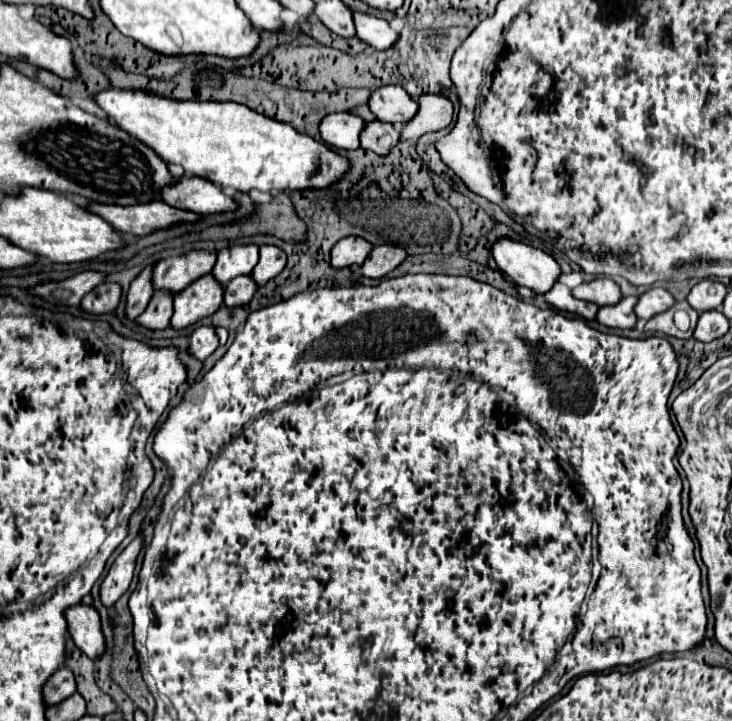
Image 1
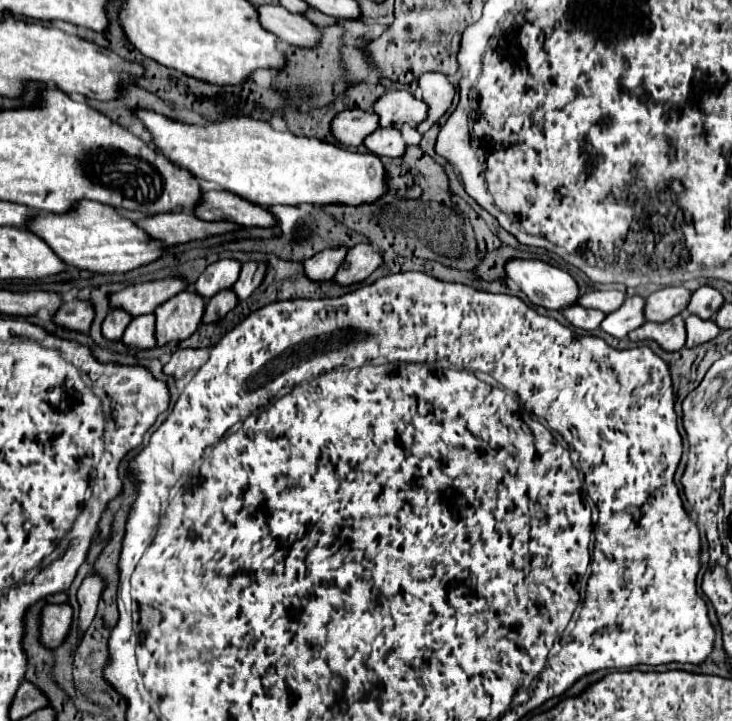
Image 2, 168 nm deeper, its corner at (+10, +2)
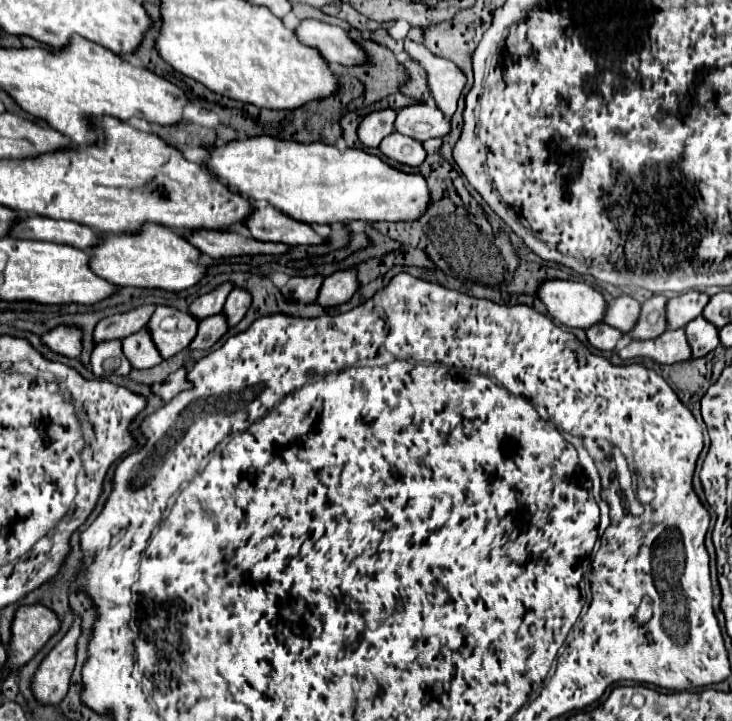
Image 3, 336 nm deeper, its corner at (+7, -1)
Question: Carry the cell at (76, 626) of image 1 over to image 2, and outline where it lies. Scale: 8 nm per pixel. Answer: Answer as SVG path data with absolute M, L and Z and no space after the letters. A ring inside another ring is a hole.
M47 604L41 620L41 640L47 648L59 648L73 624L73 608L69 604Z

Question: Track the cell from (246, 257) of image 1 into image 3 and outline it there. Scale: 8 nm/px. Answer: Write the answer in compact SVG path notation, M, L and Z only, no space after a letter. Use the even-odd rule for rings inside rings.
M224 283L220 287L216 287L212 293L208 295L202 295L198 297L192 305L190 305L190 315L198 321L202 321L204 317L212 317L216 313L222 313L222 307L224 307L224 301L228 297L228 293L232 291L232 285L230 283Z

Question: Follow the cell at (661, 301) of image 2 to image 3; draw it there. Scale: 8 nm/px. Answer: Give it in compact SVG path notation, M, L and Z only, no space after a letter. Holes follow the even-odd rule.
M688 291L678 297L672 297L666 307L666 317L668 317L668 329L680 329L688 321L696 319L702 315L704 307L708 305L710 297L700 291Z

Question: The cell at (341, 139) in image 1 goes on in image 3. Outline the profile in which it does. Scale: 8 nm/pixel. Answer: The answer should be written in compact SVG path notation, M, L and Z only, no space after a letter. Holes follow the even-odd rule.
M394 109L374 111L366 115L358 127L360 143L364 143L366 147L378 147L384 137L394 133L394 121L396 121Z

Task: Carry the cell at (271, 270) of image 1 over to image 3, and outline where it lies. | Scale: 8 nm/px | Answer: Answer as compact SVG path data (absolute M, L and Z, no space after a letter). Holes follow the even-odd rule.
M232 289L226 299L224 311L222 311L226 315L228 327L236 327L242 321L242 317L246 315L248 307L250 307L250 295L244 289Z

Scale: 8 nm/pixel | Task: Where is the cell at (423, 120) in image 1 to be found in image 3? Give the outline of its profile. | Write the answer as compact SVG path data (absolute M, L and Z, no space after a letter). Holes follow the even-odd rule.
M406 43L406 51L416 59L428 73L428 87L434 95L438 109L450 121L456 113L458 97L466 85L466 75L448 59L432 55L424 45Z

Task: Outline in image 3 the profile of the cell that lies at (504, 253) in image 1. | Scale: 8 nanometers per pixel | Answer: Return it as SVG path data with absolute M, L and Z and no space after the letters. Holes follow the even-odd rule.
M544 281L538 297L548 313L566 327L590 329L590 325L600 325L608 309L602 293L576 281Z

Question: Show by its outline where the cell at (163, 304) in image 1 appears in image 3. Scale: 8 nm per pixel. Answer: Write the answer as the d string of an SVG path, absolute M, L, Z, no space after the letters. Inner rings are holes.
M142 329L140 333L126 337L126 341L122 341L122 351L126 359L134 365L134 369L150 369L162 361L158 349L150 339L148 329Z

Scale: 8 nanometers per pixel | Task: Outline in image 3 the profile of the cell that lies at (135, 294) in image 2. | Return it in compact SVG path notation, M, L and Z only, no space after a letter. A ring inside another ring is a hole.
M142 305L134 311L126 311L122 315L112 315L102 319L92 333L94 345L104 343L104 341L112 341L112 339L126 339L128 335L138 333L140 329L146 327L150 315L154 313L152 305Z

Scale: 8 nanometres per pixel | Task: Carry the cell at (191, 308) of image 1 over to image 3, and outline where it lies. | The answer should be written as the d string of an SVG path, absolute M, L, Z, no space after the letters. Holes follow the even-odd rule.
M156 307L156 311L152 313L152 317L148 321L150 337L156 345L156 349L160 351L162 359L170 359L176 353L180 353L182 349L186 349L190 345L190 341L196 337L196 329L198 329L198 321L192 315L180 313L178 309L172 309L172 307ZM164 317L176 317L178 327L174 331L160 329L160 321Z

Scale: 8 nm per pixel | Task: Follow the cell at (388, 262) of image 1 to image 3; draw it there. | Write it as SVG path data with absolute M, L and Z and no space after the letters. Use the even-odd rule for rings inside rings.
M356 269L338 271L338 273L324 279L324 283L318 291L316 303L324 305L324 307L336 307L340 303L350 301L350 297L356 293L356 289L358 289Z

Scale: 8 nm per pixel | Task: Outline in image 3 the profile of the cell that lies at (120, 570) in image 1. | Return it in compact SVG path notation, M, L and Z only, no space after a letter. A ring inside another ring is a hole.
M80 621L64 635L64 639L44 657L30 681L34 699L40 705L56 705L66 697L70 675L76 663L76 639L80 635Z

